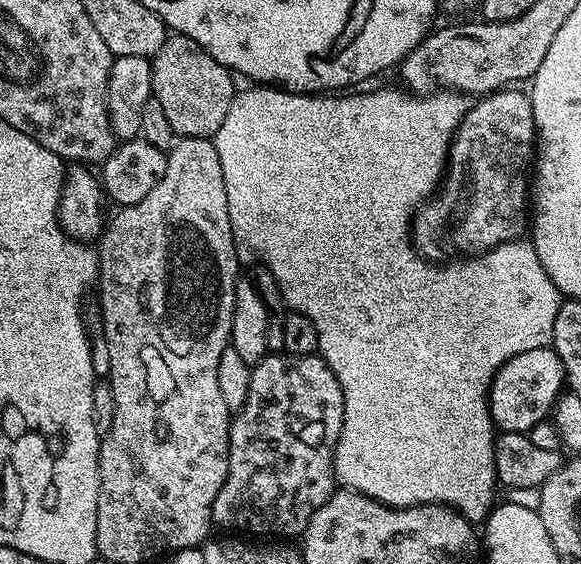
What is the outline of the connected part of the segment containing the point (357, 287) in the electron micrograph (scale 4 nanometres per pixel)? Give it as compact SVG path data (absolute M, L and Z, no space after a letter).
M250 85L247 91L239 90L235 94L232 105L228 105L228 113L224 117L220 129L212 138L216 145L216 153L220 157L220 169L224 173L224 189L228 193L228 217L232 221L232 233L234 234L235 244L245 254L247 251L248 254L255 255L253 258L257 262L262 263L268 269L272 269L272 277L276 277L276 285L280 285L283 304L291 311L304 313L304 317L308 317L308 321L312 321L312 325L316 325L316 333L318 334L317 354L321 355L324 362L330 366L332 373L336 377L336 381L340 381L340 389L344 397L344 421L340 429L340 437L336 441L336 449L334 450L335 480L343 488L351 491L359 491L361 495L372 497L389 507L419 507L425 503L441 503L443 507L449 507L460 512L464 518L470 520L471 524L478 525L485 520L486 516L490 514L492 508L495 506L494 487L496 488L496 484L498 483L498 474L494 468L496 428L490 416L490 382L494 380L498 370L509 359L516 357L516 353L528 353L528 349L540 349L541 347L548 347L553 344L552 329L556 321L560 296L556 285L552 285L552 277L548 277L548 273L544 273L544 265L540 265L540 257L536 257L536 249L534 248L533 242L526 240L525 243L525 238L522 237L513 239L510 243L496 245L490 251L484 251L469 257L451 258L441 265L437 262L422 258L415 251L412 242L412 220L414 213L435 191L439 190L446 169L446 160L450 157L450 142L454 140L454 131L466 115L468 99L461 91L439 89L429 95L419 97L409 90L401 90L397 91L394 87L382 87L379 91L366 91L363 95L354 95L358 93L299 93L279 89L273 85Z

